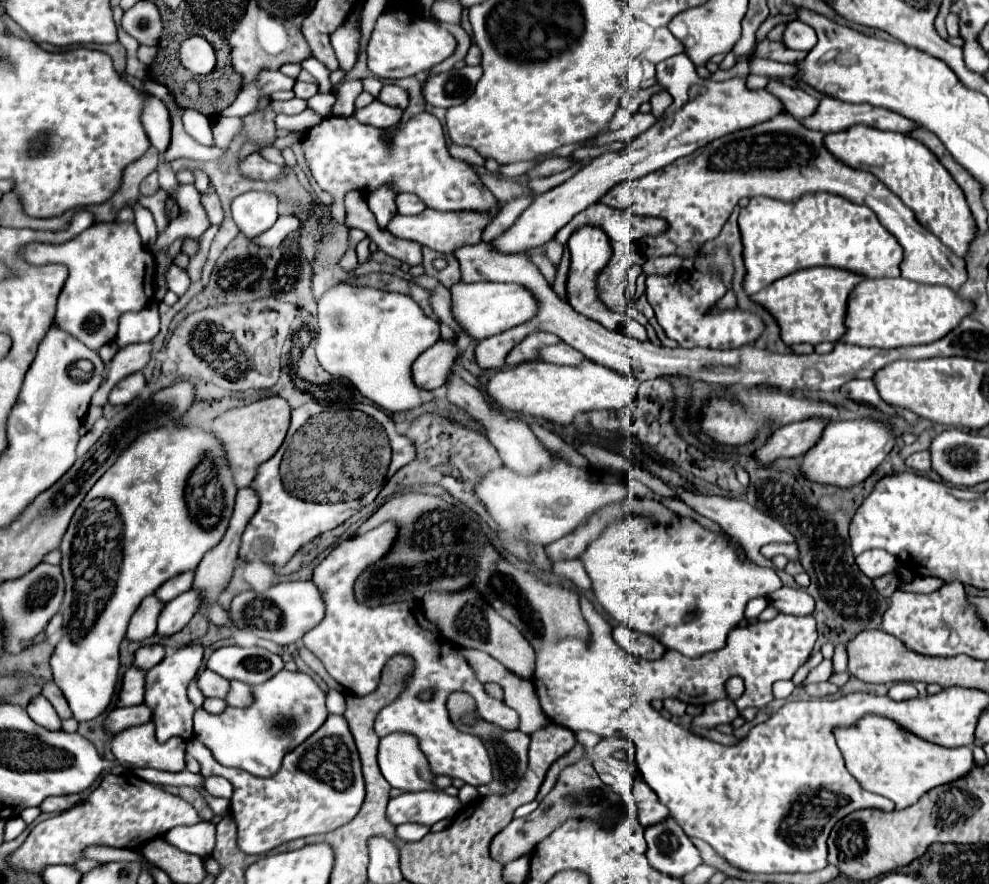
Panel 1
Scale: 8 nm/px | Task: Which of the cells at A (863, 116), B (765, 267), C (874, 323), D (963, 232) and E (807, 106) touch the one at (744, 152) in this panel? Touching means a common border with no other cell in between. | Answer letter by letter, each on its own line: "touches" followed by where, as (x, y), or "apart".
A: touches (812, 128)
B: touches (850, 201)
C: touches (928, 284)
D: touches (895, 194)
E: touches (793, 116)

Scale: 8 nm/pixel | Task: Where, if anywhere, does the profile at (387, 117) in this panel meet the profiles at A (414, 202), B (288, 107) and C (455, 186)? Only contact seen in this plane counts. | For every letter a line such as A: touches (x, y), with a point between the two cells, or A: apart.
A: apart
B: apart
C: touches (367, 123)

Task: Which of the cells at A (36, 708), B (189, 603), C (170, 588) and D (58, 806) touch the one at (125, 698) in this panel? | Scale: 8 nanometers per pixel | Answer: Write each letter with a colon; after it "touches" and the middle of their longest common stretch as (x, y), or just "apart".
A: apart
B: apart
C: apart
D: apart

